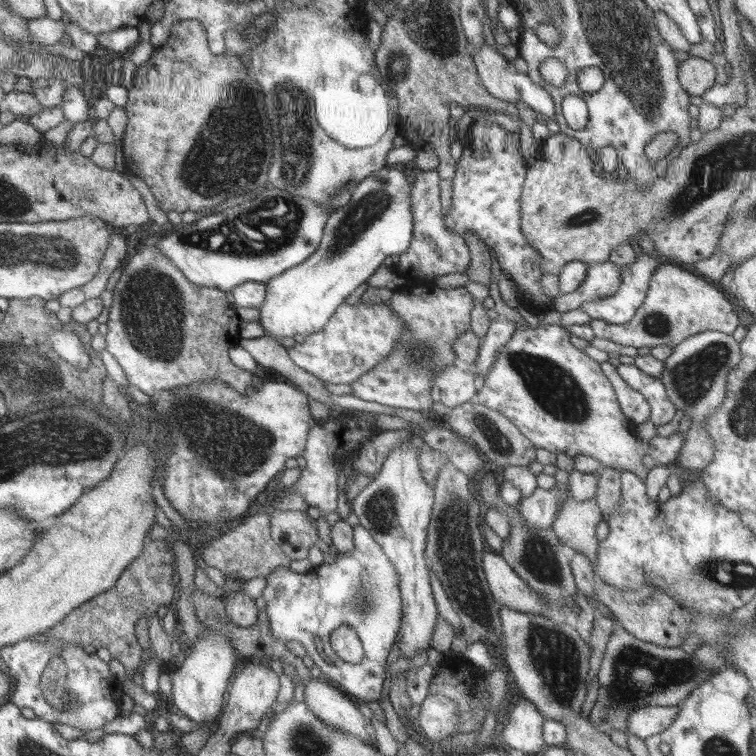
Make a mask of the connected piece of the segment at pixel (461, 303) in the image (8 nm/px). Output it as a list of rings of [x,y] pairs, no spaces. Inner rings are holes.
[[[419,286],[413,290],[395,290],[389,296],[387,306],[395,310],[395,316],[399,316],[399,320],[403,320],[405,330],[385,362],[377,364],[371,372],[349,384],[351,396],[395,410],[415,410],[427,416],[433,408],[431,386],[435,372],[443,370],[445,366],[453,366],[457,360],[453,352],[455,340],[461,334],[471,332],[469,310],[473,308],[473,300],[463,288],[441,290],[437,286]]]

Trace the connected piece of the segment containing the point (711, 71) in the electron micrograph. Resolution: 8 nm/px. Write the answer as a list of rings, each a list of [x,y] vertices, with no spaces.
[[[689,56],[687,60],[677,64],[679,64],[679,70],[675,70],[677,80],[689,96],[703,96],[703,92],[715,86],[715,68],[707,60]]]

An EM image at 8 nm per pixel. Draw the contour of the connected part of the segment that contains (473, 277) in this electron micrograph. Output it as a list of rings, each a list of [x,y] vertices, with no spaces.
[[[467,232],[463,238],[465,238],[467,250],[469,250],[467,278],[469,278],[469,282],[475,282],[475,284],[481,284],[487,288],[491,284],[491,254],[487,250],[487,244],[483,244],[481,238],[477,238],[471,232]]]

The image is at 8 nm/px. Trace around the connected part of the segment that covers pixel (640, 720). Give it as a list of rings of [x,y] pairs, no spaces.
[[[643,706],[629,714],[627,732],[645,740],[649,736],[661,734],[667,730],[677,718],[679,706]]]

